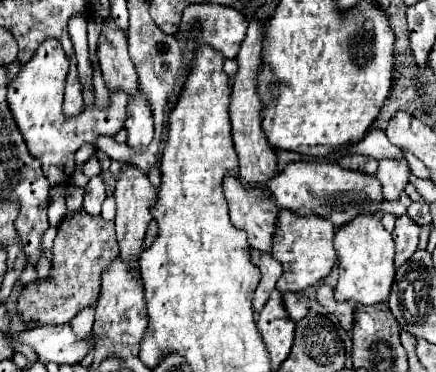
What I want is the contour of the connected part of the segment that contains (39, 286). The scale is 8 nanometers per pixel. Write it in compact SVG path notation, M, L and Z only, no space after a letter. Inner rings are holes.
M84 209L68 213L58 227L54 241L54 269L52 279L42 279L26 285L18 297L18 313L24 321L46 323L68 323L82 309L96 303L102 283L102 273L118 257L118 243L114 221L106 221L100 215L92 217Z

